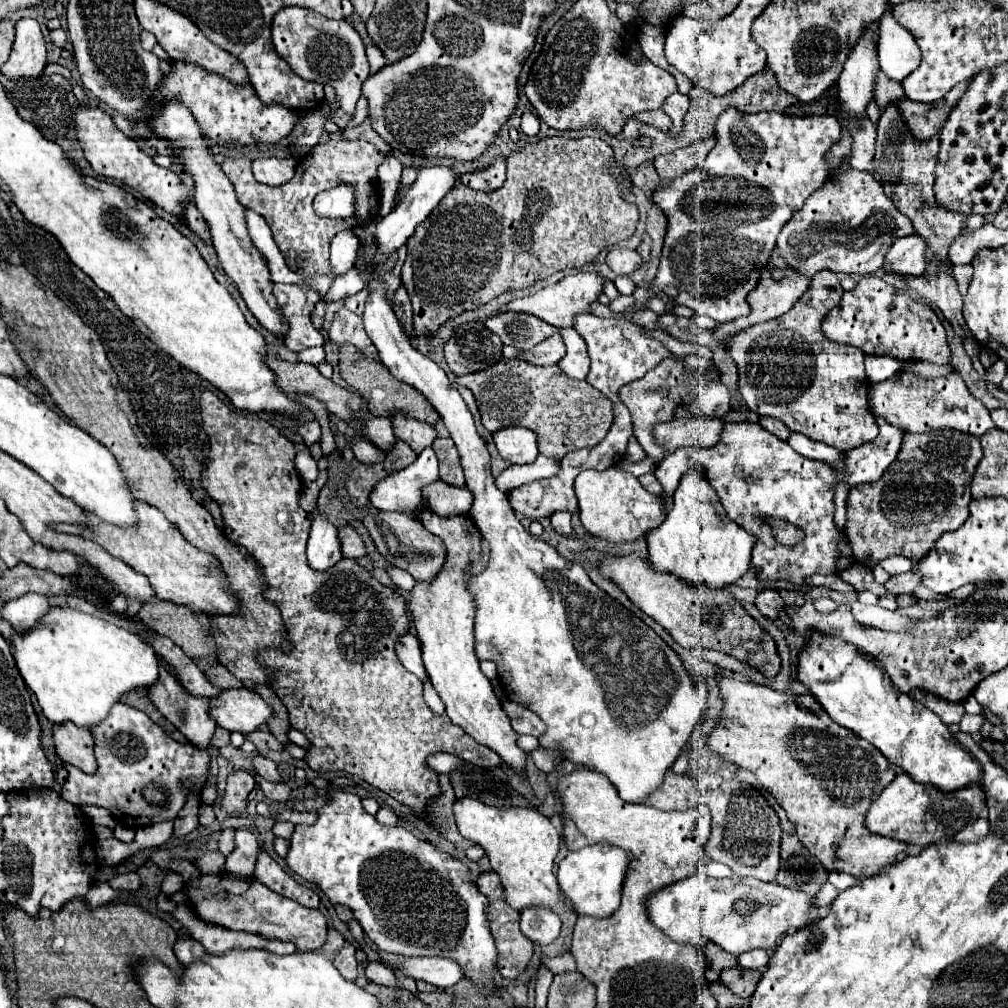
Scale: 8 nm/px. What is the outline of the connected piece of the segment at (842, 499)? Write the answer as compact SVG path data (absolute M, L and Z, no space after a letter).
M840 484L836 486L836 526L844 528L844 506L846 506L846 498L848 498L848 486Z

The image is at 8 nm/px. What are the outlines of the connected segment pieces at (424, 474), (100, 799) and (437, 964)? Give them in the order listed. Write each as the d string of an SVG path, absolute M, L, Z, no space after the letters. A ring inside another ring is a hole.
M424 448L414 464L382 478L374 486L370 502L378 510L394 510L418 518L420 510L424 510L420 488L434 480L438 480L438 460L432 448Z
M120 702L112 708L112 714L100 722L100 726L92 728L92 734L96 742L98 770L92 776L80 770L68 770L68 778L62 786L62 798L74 806L102 806L112 812L118 824L132 830L152 822L174 820L186 802L182 780L202 778L210 762L208 752L194 750L192 744L180 744L172 740L144 712ZM150 784L166 794L164 806L150 804L144 798L144 788Z
M406 958L402 962L402 972L414 980L424 980L440 988L450 988L462 978L460 966L448 958Z

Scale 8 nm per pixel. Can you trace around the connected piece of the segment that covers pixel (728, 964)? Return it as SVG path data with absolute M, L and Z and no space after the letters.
M708 942L706 944L704 956L706 956L706 962L708 962L708 970L706 970L706 978L708 980L718 980L720 978L720 972L724 968L736 968L738 966L736 956L728 954L724 948L716 946L714 942Z

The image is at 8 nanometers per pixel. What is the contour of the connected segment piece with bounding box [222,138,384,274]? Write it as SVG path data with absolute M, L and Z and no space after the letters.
M330 138L326 142L316 144L308 156L304 156L296 169L296 174L290 182L282 186L266 186L254 180L250 160L248 158L226 158L222 162L222 170L234 184L236 196L246 208L256 210L262 214L274 234L274 242L278 244L280 252L286 258L286 264L292 270L308 270L314 274L328 272L328 254L330 254L330 240L346 228L352 228L354 222L344 220L330 220L316 216L312 208L312 200L318 192L332 188L340 182L348 182L356 186L356 222L376 220L378 214L378 190L372 186L372 178L376 178L376 168L384 156L364 140L340 140Z

